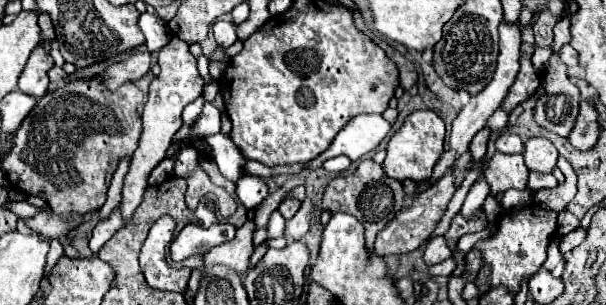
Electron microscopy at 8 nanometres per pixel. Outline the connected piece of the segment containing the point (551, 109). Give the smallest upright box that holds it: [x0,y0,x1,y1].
[534,52,580,136]

